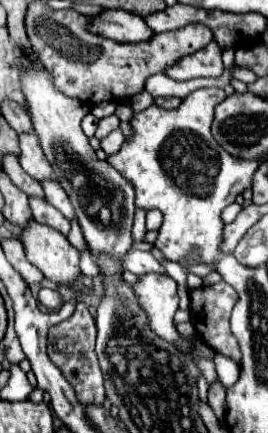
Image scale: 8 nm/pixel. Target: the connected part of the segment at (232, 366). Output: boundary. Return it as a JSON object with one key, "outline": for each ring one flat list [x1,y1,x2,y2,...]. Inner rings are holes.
{"outline":[[218,353,215,354,213,361,220,383,225,388,233,386,239,378,240,369,238,365,230,358]]}

